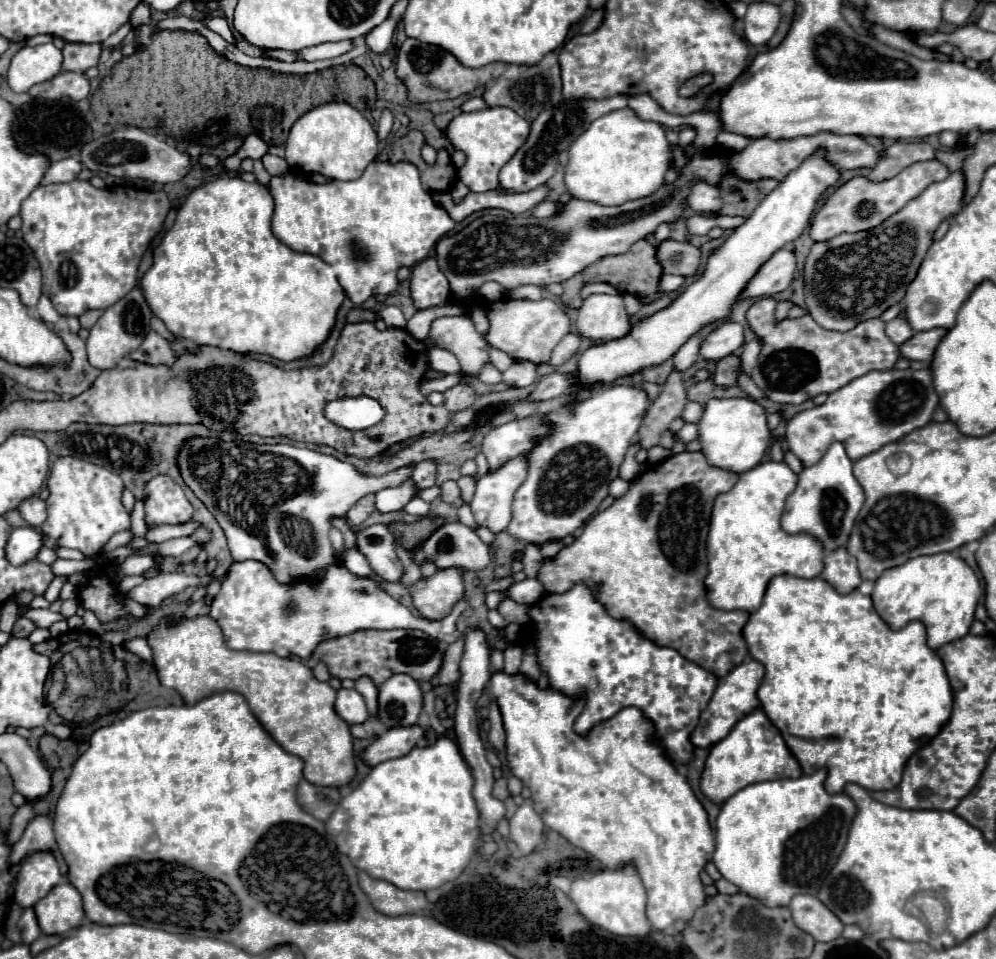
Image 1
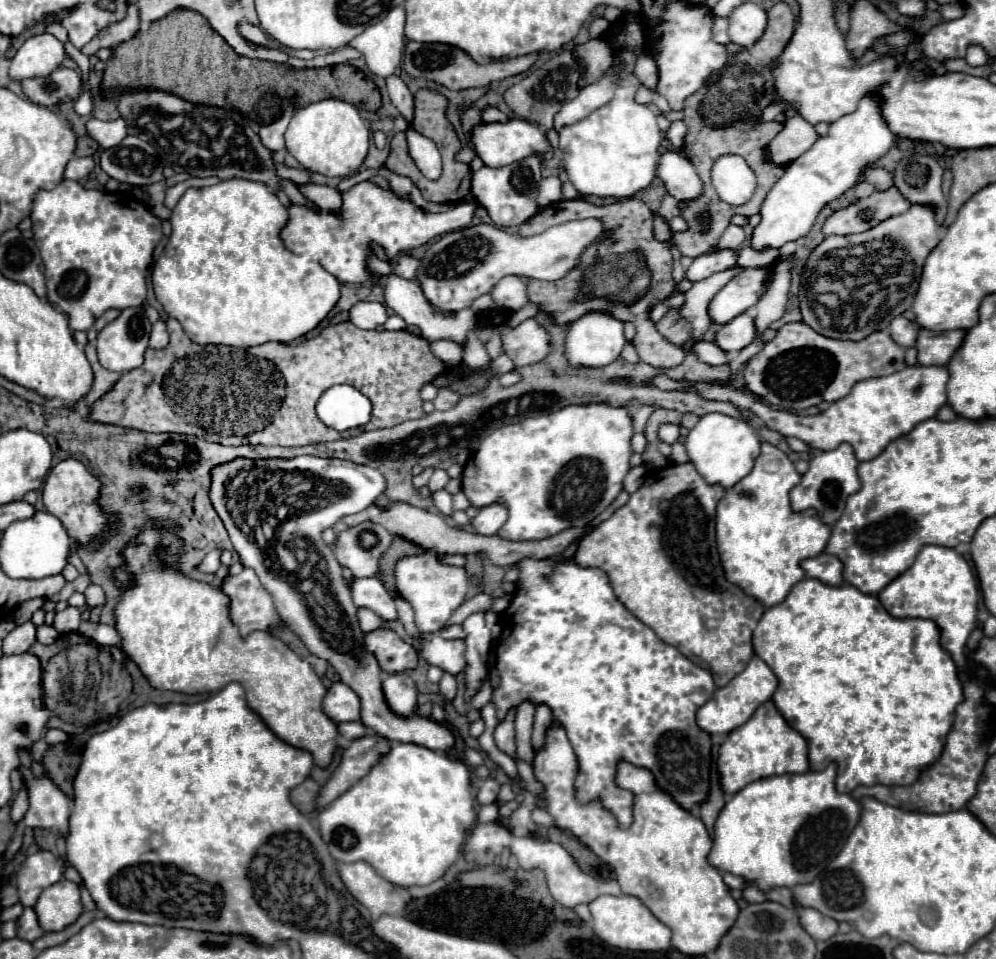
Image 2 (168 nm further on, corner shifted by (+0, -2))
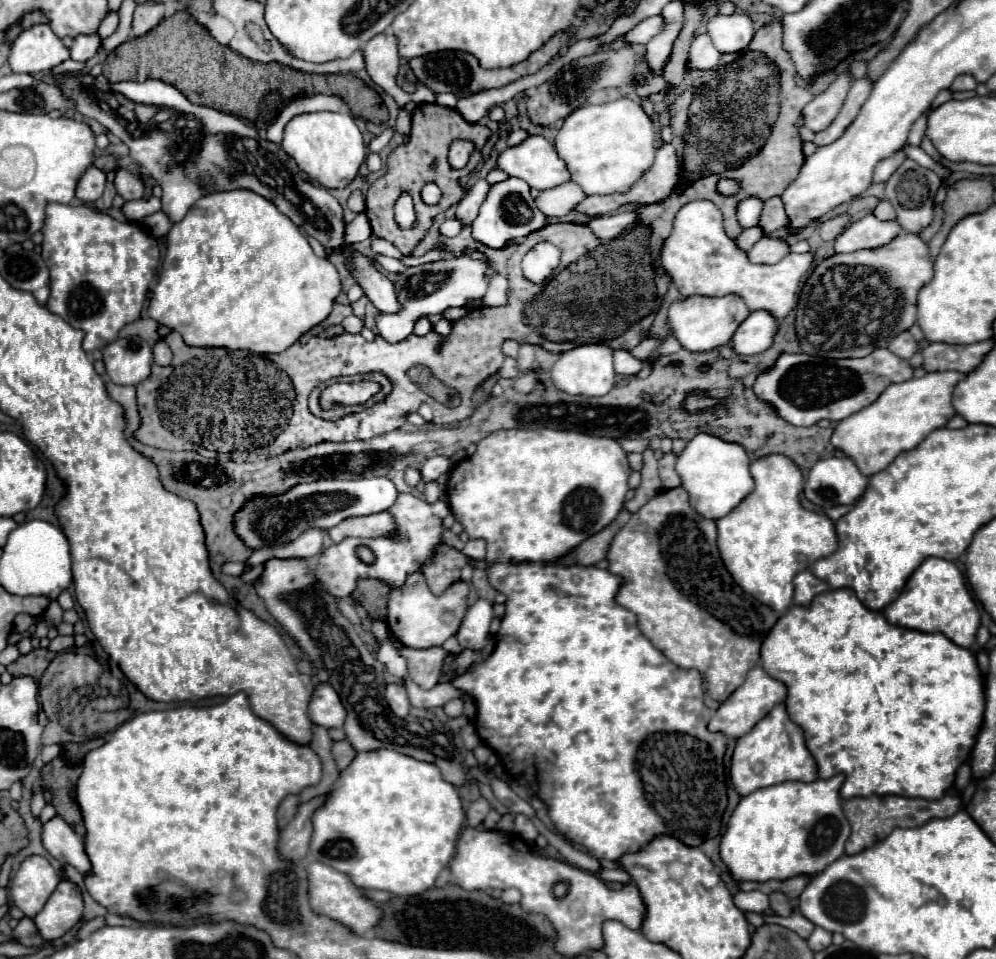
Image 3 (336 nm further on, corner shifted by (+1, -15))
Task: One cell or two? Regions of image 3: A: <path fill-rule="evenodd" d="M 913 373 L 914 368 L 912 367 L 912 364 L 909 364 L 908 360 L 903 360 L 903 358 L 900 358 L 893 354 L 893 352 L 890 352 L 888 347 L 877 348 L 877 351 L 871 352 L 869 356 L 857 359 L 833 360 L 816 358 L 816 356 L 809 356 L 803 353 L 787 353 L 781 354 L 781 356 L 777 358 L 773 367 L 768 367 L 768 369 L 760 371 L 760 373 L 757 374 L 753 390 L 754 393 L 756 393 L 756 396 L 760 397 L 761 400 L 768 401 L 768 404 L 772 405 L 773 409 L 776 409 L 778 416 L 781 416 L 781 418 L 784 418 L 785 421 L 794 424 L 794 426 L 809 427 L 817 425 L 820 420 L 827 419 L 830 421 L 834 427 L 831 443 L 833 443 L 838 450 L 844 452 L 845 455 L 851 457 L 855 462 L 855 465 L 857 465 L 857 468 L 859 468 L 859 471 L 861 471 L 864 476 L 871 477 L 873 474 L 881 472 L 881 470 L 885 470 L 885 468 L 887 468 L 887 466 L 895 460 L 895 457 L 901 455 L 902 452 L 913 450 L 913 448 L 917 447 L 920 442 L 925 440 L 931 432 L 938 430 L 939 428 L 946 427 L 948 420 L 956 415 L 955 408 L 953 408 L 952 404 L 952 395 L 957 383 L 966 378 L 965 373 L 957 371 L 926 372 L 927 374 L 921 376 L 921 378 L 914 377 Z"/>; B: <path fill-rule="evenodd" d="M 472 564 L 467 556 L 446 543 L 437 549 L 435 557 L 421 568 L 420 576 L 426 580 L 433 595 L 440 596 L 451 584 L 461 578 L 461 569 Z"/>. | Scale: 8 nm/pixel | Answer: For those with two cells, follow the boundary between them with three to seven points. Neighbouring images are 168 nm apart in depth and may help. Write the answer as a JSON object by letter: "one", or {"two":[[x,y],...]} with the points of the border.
{"A":{"two":[[913,377],[905,381],[892,383],[873,403],[832,424]]},"B":"one"}

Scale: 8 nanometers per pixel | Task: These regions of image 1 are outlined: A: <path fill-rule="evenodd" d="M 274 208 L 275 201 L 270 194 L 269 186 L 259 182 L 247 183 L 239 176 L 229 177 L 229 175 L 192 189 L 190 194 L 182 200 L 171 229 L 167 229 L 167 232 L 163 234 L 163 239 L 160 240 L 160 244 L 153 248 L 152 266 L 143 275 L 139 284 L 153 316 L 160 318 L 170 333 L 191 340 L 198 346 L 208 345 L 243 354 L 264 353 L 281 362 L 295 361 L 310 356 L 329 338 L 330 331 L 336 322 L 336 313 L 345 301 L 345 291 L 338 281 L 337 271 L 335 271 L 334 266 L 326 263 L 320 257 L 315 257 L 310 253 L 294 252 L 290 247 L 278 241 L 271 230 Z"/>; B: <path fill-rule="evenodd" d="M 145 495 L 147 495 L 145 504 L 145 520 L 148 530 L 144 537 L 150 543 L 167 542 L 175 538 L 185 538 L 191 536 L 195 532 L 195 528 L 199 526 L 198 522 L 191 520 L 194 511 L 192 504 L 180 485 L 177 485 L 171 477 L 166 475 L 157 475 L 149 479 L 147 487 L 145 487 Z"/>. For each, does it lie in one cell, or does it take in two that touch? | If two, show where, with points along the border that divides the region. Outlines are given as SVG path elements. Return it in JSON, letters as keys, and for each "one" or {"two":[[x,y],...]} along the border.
{"A":"one","B":{"two":[[190,520],[180,524],[164,523],[148,527]]}}

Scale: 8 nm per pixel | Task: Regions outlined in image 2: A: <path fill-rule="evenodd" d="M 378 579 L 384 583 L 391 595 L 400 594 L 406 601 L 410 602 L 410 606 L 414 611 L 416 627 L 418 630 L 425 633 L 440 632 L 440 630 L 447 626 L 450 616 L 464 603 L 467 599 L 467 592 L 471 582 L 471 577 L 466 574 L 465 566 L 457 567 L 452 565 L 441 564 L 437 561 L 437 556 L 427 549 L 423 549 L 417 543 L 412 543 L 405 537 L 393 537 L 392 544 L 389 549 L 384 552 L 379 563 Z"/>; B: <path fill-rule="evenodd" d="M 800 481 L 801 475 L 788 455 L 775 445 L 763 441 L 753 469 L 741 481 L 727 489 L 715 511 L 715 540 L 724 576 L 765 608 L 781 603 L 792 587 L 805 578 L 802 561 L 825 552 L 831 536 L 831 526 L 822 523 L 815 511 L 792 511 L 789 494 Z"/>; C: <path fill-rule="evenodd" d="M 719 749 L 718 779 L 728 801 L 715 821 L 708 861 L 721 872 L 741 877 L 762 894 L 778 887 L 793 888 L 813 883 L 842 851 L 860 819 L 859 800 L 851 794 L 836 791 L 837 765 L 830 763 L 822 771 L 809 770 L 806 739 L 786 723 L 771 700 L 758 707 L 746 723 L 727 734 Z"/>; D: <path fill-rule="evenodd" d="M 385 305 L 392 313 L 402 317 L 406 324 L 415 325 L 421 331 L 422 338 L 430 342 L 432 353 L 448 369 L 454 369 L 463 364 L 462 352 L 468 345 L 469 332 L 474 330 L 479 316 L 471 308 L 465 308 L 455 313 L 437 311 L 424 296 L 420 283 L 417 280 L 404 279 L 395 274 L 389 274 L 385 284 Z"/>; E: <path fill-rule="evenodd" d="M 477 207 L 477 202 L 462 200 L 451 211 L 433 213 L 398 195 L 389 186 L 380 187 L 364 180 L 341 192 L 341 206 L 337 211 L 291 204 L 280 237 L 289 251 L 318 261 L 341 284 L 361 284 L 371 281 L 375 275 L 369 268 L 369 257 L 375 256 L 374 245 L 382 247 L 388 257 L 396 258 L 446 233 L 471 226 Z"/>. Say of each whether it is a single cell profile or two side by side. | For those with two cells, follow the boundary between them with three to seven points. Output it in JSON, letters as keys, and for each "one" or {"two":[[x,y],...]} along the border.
{"A":{"two":[[427,550],[419,554],[406,556],[395,565],[394,579],[397,593]]},"B":"one","C":{"two":[[809,770],[800,773],[775,774],[765,778],[758,778],[728,797]]},"D":{"two":[[430,343],[445,339],[455,342],[463,349]]},"E":"one"}

